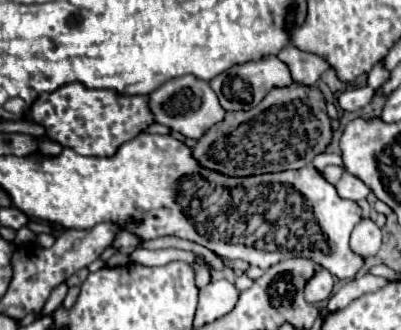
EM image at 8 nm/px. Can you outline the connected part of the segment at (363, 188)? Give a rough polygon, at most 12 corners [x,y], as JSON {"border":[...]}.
{"border":[[349,172],[335,188],[341,198],[355,202],[371,192],[365,182]]}

